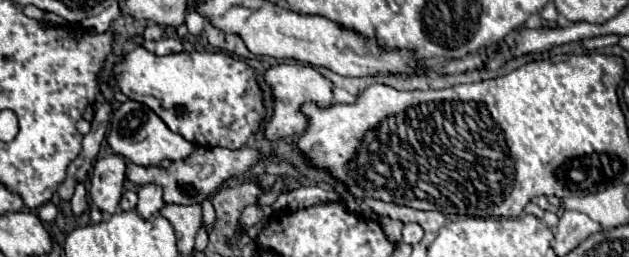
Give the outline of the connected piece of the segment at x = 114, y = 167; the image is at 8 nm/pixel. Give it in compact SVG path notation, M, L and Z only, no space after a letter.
M108 155L98 159L90 177L90 197L104 213L116 213L126 181L126 159L122 155Z

